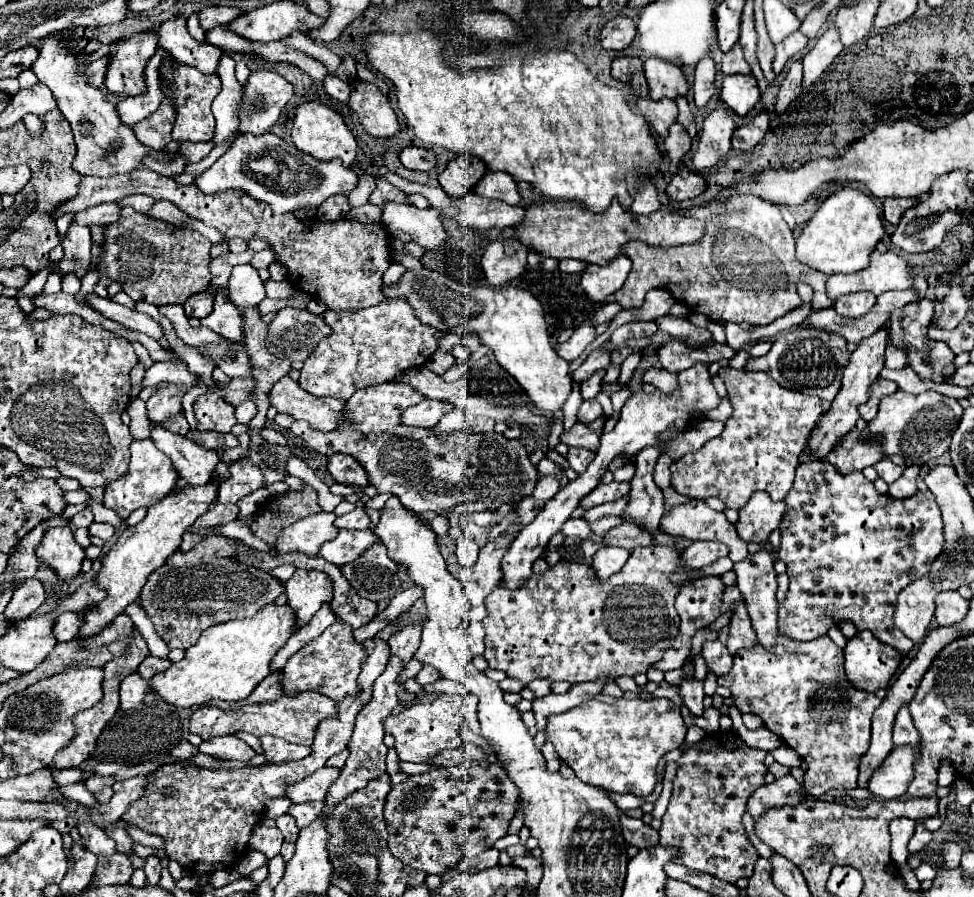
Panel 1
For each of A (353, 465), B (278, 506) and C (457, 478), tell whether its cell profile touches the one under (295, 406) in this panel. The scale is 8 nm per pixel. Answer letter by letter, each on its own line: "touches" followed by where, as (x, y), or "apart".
A: apart
B: apart
C: touches (323, 430)

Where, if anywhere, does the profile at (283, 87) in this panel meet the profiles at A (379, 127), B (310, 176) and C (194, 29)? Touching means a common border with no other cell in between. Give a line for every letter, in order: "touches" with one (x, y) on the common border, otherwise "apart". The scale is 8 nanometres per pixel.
A: apart
B: touches (257, 134)
C: apart

